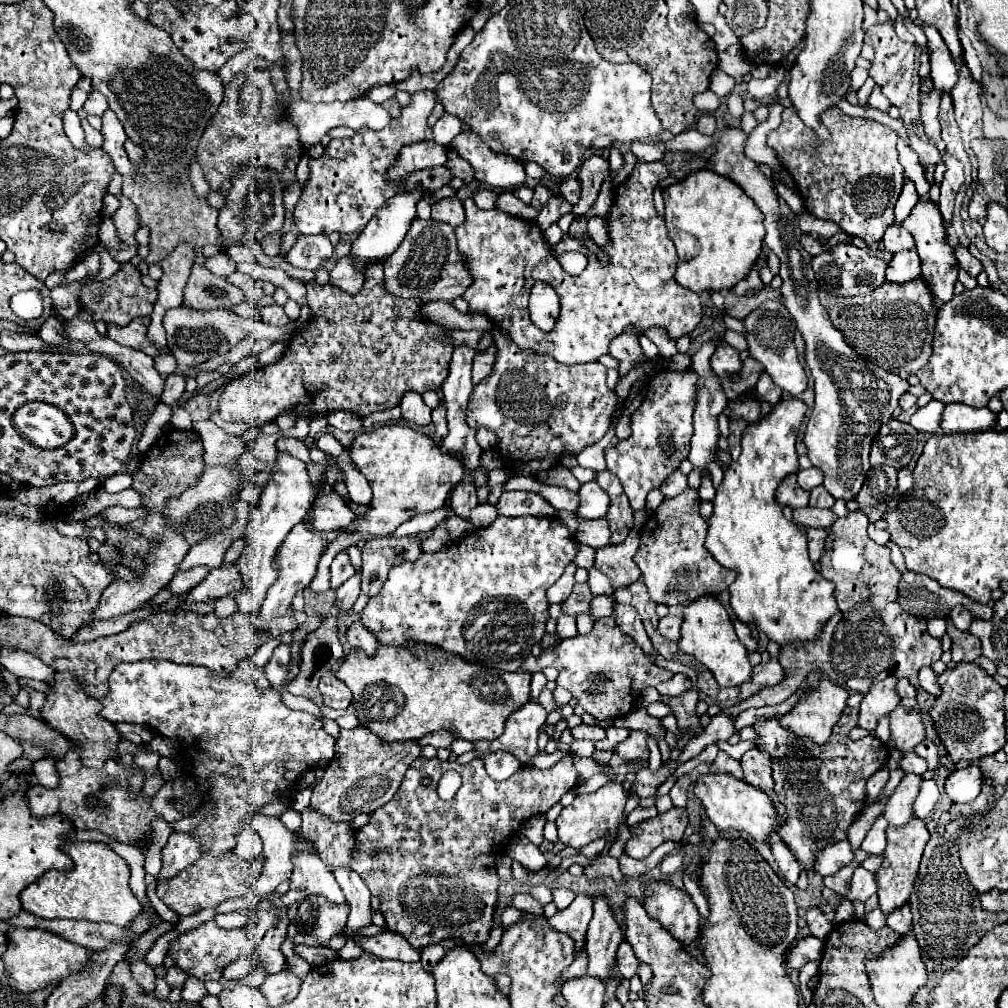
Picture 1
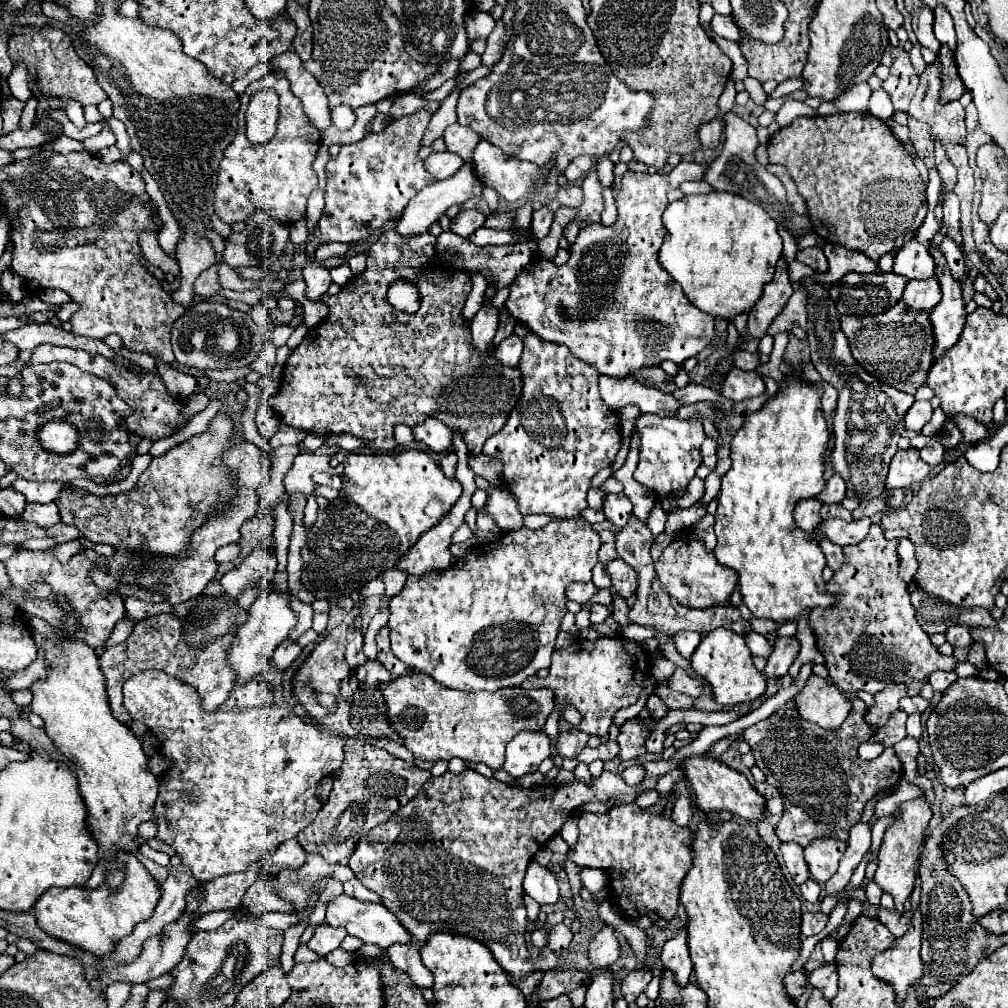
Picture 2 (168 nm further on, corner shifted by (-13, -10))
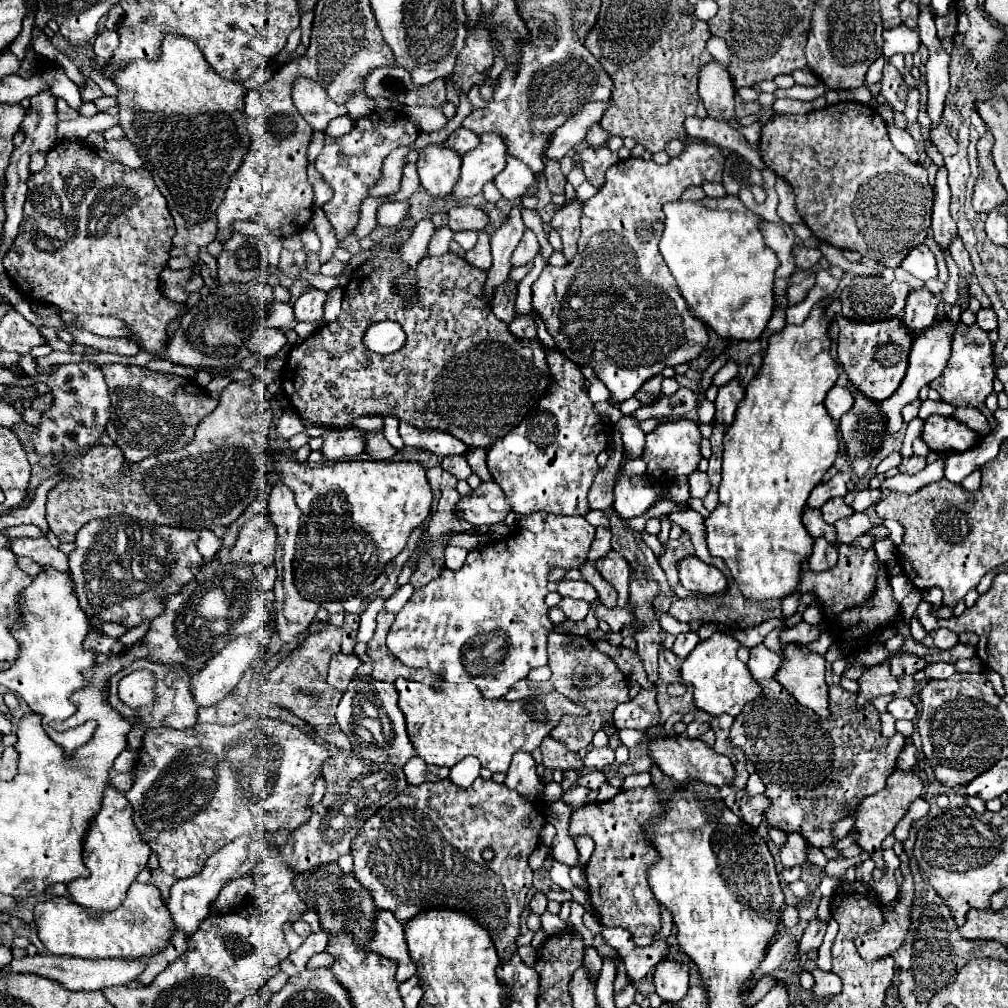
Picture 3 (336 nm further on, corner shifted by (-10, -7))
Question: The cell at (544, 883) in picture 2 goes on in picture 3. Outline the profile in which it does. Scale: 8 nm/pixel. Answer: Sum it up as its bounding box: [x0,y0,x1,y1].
[530,892,548,914]

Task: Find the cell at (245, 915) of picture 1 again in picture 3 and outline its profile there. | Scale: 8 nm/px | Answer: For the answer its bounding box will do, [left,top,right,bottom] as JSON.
[360,910,416,982]

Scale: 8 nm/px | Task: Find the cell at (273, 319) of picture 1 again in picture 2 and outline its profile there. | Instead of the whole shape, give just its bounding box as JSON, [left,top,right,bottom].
[267,325,293,347]

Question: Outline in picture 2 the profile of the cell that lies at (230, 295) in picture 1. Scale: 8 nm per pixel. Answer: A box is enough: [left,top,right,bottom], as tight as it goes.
[195,265,221,299]

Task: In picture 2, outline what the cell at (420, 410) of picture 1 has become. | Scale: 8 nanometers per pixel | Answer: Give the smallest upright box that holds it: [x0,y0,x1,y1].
[413,419,453,453]

